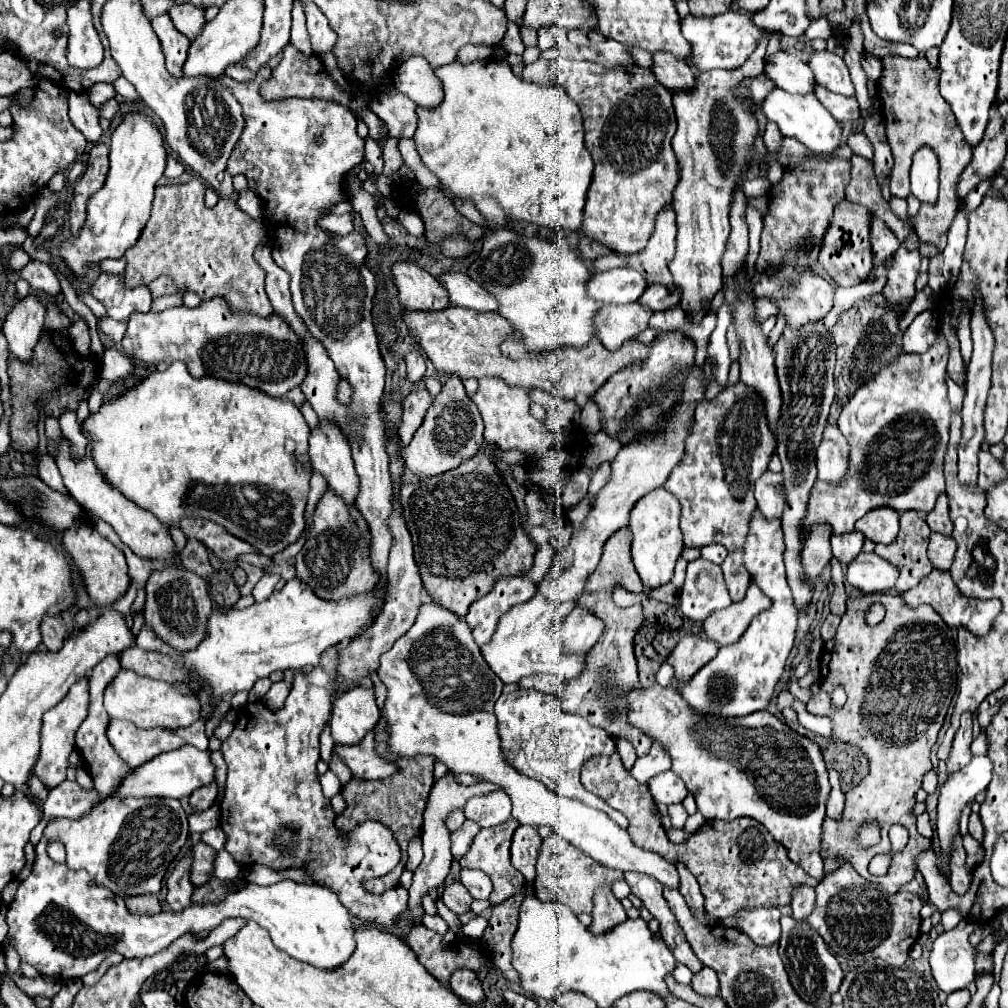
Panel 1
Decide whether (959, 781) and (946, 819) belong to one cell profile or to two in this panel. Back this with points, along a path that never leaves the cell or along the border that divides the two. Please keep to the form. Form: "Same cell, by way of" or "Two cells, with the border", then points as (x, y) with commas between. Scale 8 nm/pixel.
Same cell, by way of (951, 800)

